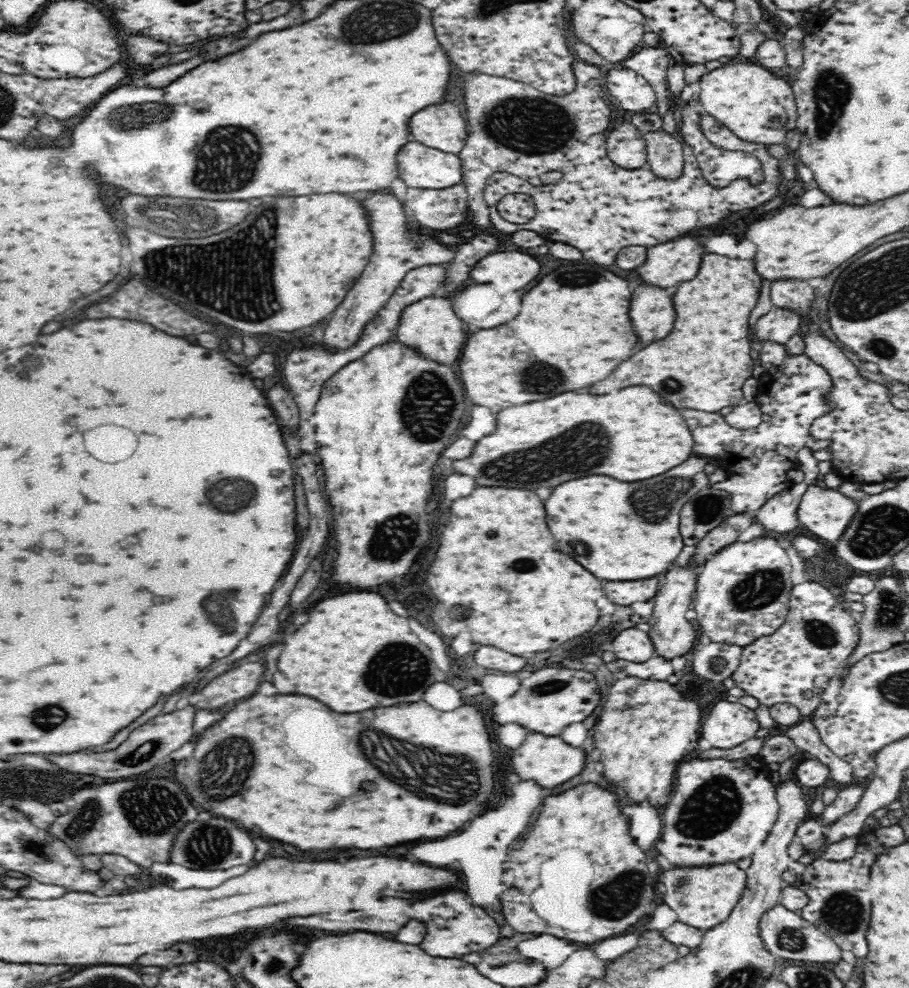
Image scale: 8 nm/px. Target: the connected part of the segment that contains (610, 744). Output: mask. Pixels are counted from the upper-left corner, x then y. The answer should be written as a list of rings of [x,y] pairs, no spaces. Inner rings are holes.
[[[627,676],[614,682],[608,692],[608,700],[602,708],[600,720],[597,721],[598,726],[596,726],[598,732],[606,738],[606,740],[596,740],[598,748],[604,750],[602,758],[608,758],[608,760],[602,760],[604,776],[616,784],[628,786],[622,790],[626,790],[628,796],[634,798],[636,802],[650,800],[654,806],[666,804],[675,782],[676,772],[674,770],[684,762],[682,758],[688,758],[698,748],[698,738],[701,737],[700,720],[702,718],[700,716],[702,712],[696,700],[686,698],[668,680],[644,680],[638,676]]]

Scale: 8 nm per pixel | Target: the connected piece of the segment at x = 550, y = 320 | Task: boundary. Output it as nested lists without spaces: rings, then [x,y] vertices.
[[[598,264],[560,266],[522,300],[524,308],[514,320],[470,334],[460,354],[466,394],[492,412],[594,384],[638,350],[630,336],[628,282]]]

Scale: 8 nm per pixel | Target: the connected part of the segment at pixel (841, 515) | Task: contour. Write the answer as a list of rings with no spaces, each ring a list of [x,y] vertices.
[[[811,483],[806,484],[805,492],[802,495],[798,508],[798,520],[799,524],[804,524],[816,536],[828,542],[838,542],[846,528],[850,526],[856,510],[858,510],[858,501],[852,495],[848,496],[837,488],[827,489],[820,483]]]

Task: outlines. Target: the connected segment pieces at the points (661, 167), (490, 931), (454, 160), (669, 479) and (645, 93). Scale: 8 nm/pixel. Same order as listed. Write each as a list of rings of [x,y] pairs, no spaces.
[[[657,132],[643,133],[647,146],[647,166],[650,174],[664,178],[682,175],[684,166],[683,145],[677,133]]]
[[[446,892],[438,894],[430,900],[414,902],[414,918],[424,920],[428,924],[428,936],[420,944],[430,956],[444,958],[460,958],[468,952],[478,952],[498,940],[498,926],[492,918],[482,912],[480,906],[470,904],[470,896],[464,892]]]
[[[410,140],[397,156],[397,171],[409,188],[450,188],[463,180],[458,155]]]
[[[690,455],[686,462],[652,478],[638,482],[620,482],[610,476],[584,476],[570,480],[552,490],[544,500],[546,522],[558,542],[558,548],[584,564],[594,576],[608,580],[638,580],[666,572],[682,552],[679,533],[679,512],[684,503],[702,488],[710,485],[710,476],[704,470],[707,459],[700,455]]]
[[[626,67],[608,70],[605,86],[608,94],[616,98],[624,110],[640,113],[656,102],[653,86],[635,70]]]

